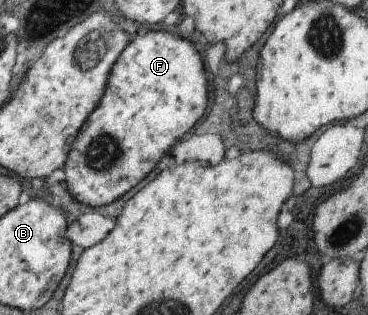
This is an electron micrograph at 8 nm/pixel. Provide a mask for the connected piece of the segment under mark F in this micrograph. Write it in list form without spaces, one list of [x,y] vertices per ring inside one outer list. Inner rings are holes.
[[[149,31],[141,37],[133,38],[133,41],[121,51],[121,57],[117,57],[115,65],[111,67],[105,93],[97,109],[89,113],[85,125],[73,139],[73,147],[69,149],[63,167],[67,193],[77,203],[91,207],[115,201],[125,191],[135,187],[155,167],[155,163],[163,157],[163,153],[171,147],[171,143],[175,143],[179,137],[187,133],[187,129],[195,125],[195,121],[201,117],[205,109],[205,103],[207,103],[205,71],[195,49],[187,41],[171,37],[165,31]]]

